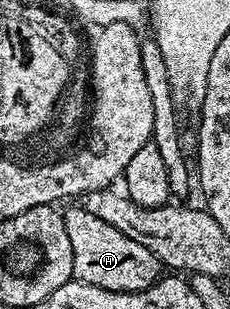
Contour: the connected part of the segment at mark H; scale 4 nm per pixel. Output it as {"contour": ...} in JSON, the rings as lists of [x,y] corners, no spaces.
{"contour":[[[86,206],[65,208],[62,220],[68,229],[68,241],[72,241],[72,265],[77,282],[91,283],[109,291],[143,291],[158,282],[158,258],[144,249],[144,245],[136,245],[136,241],[124,237],[124,233],[108,225],[108,221],[100,221]]]}

